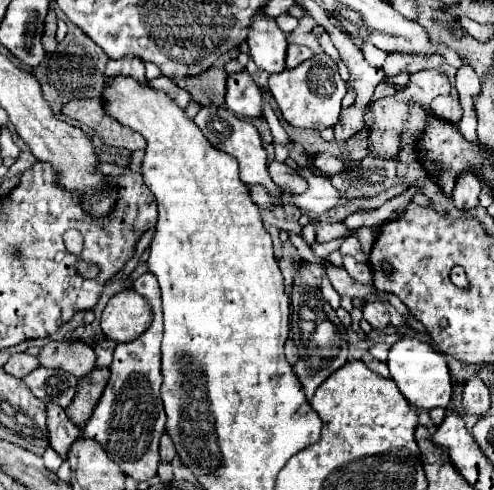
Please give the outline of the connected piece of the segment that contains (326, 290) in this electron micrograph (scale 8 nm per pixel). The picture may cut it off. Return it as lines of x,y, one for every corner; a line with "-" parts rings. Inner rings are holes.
324,263
324,265
322,265
320,293
322,293
324,301
328,301
328,303
330,303
330,307
332,307
332,309
338,309
338,307
340,307
340,295
338,295
338,293
334,291
334,287
330,285
330,279
328,279
328,275
326,275
326,265
328,265
328,263

